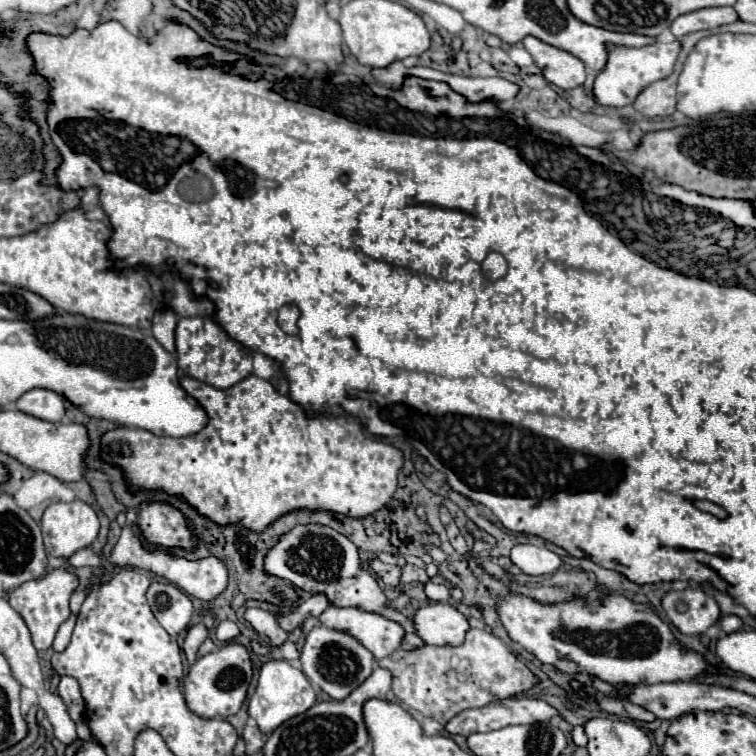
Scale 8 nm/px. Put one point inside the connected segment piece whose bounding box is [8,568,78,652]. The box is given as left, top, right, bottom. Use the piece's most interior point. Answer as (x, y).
(43, 603)

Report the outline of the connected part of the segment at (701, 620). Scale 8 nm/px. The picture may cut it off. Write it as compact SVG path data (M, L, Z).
M686 588L684 592L670 590L662 598L662 608L682 634L702 634L720 618L718 602L706 596L702 588Z

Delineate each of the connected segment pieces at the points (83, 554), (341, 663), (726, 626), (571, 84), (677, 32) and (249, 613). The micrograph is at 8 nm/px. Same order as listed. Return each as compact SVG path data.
M84 548L84 550L78 550L76 554L72 554L72 556L68 558L68 564L70 564L70 568L80 568L80 566L90 566L90 568L94 568L94 566L98 564L98 558L100 558L100 556L96 556L90 548Z
M316 626L306 636L306 644L300 654L300 668L312 684L318 684L332 700L342 700L354 692L374 670L374 654L366 650L354 636L342 630L330 630L326 626Z
M730 614L730 616L724 616L724 618L720 620L720 624L722 624L722 630L724 630L726 634L730 634L730 632L736 632L736 630L740 630L744 622L742 622L738 616Z
M532 36L524 38L522 44L530 52L534 64L542 70L544 78L552 82L554 86L562 90L572 90L584 84L586 70L584 70L584 64L576 56Z
M724 6L724 8L702 8L702 10L694 10L690 14L682 14L678 16L670 30L676 38L682 38L684 34L690 32L698 32L698 30L714 30L722 24L730 24L736 22L738 14L734 8Z
M246 608L244 618L260 636L268 638L272 646L280 646L286 640L286 632L280 628L278 620L270 612L260 608Z

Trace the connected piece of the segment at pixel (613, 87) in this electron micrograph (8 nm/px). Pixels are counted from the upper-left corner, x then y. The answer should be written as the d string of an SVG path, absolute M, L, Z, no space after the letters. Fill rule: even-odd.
M656 42L652 46L644 46L638 50L632 48L614 48L610 46L610 56L606 68L602 72L598 72L596 82L594 82L594 96L602 106L626 106L632 104L634 98L640 94L640 90L644 86L648 86L654 80L666 78L676 62L676 56L680 52L680 42L670 42L670 44L662 44Z

